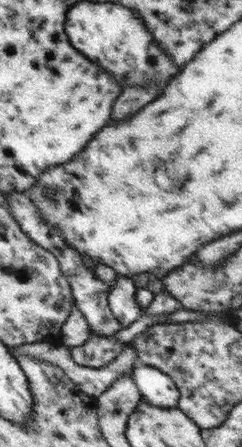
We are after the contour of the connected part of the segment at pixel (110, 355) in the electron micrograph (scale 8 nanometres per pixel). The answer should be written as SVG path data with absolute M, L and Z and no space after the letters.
M92 333L83 345L71 348L70 355L79 365L90 368L105 368L122 356L124 344L114 336Z

